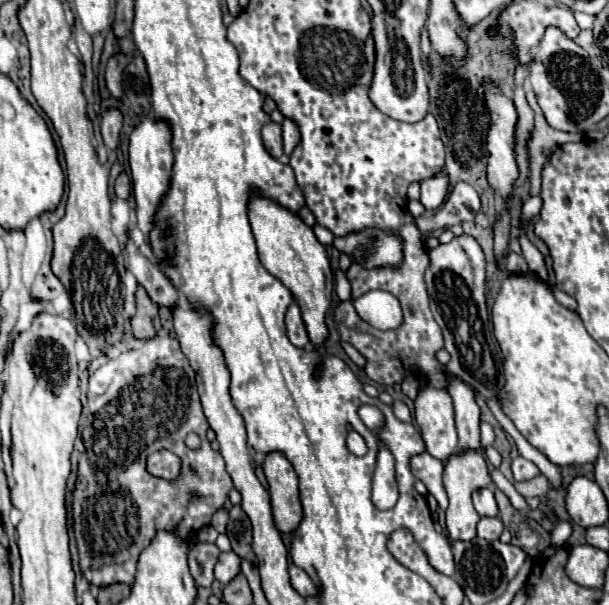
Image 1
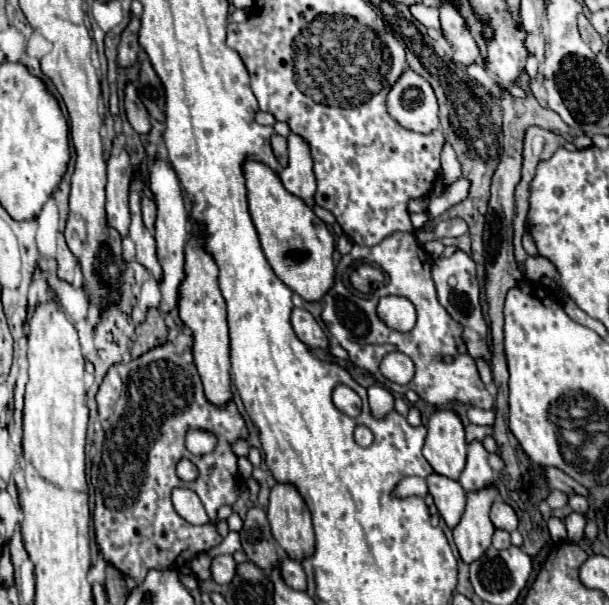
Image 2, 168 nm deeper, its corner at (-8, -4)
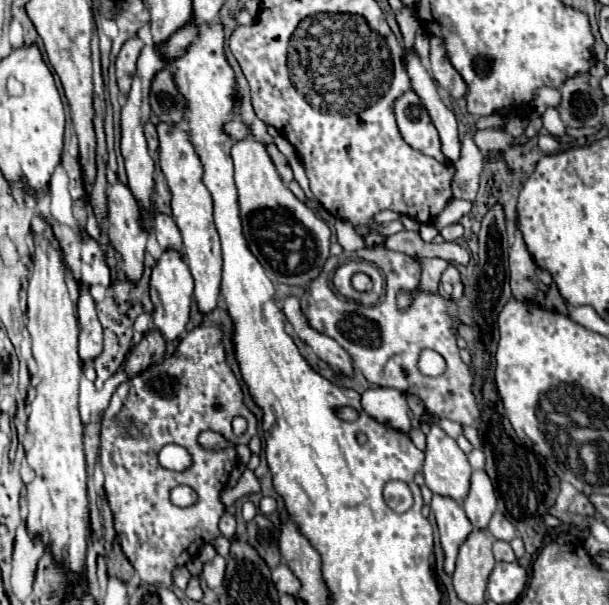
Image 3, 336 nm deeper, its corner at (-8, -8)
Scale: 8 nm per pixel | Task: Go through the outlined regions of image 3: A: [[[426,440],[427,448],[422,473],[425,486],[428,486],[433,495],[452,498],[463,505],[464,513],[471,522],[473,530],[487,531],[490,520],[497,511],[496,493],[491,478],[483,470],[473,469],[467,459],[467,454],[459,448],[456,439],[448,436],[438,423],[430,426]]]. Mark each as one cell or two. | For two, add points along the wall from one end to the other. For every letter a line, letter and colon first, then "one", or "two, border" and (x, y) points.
A: two, border (474, 470), (470, 476), (468, 493), (463, 499), (463, 504)

